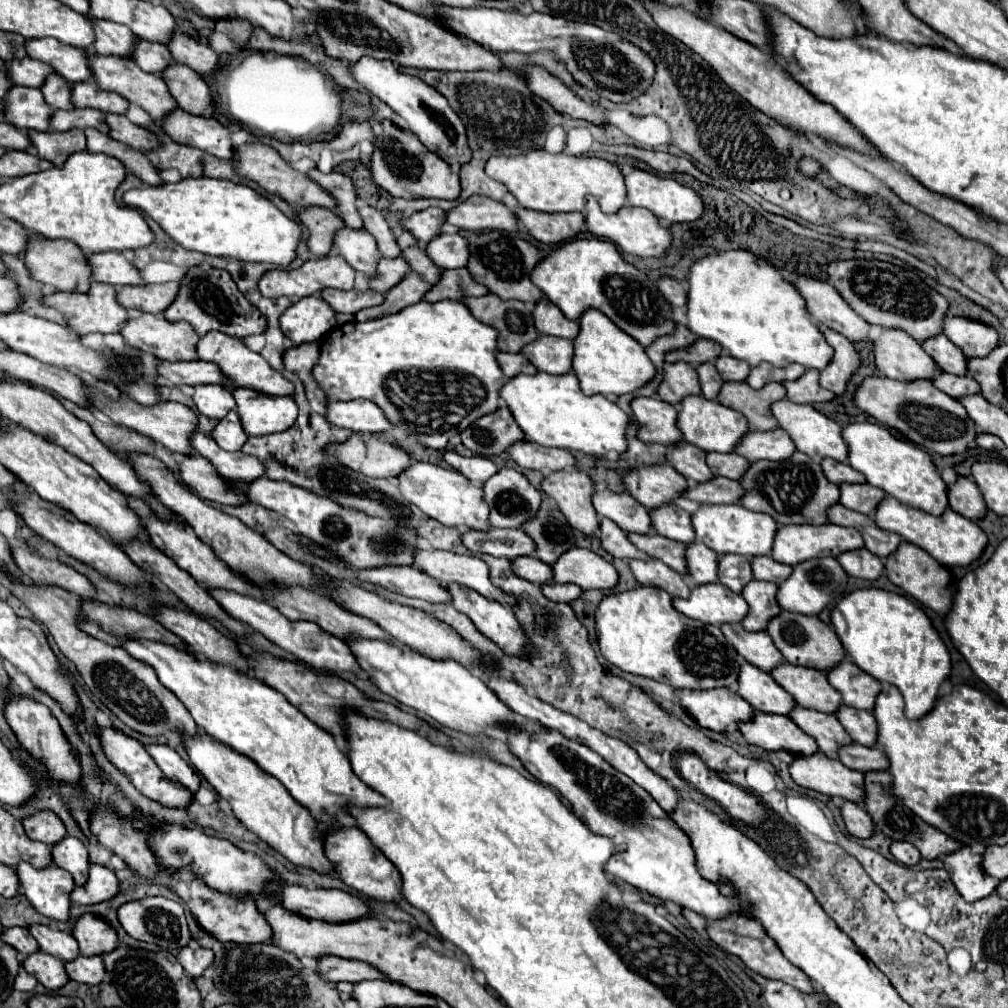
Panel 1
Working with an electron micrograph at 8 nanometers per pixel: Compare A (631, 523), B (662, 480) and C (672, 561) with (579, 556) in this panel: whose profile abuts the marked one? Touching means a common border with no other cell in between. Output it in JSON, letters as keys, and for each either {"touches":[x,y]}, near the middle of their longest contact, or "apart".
{"A":"apart","B":"apart","C":"apart"}

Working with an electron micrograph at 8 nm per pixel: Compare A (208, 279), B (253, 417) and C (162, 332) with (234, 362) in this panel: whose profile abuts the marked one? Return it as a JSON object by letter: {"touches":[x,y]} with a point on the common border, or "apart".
{"A":{"touches":[222,333]},"B":{"touches":[265,393]},"C":{"touches":[196,348]}}

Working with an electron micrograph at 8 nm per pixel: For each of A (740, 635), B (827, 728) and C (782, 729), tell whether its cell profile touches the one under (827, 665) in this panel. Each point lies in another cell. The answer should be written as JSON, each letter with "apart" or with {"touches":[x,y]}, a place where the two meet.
{"A":{"touches":[775,645]},"B":"apart","C":"apart"}

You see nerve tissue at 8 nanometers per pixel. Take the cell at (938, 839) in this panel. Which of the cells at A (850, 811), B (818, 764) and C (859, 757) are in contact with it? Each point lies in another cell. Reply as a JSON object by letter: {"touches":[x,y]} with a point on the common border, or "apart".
{"A":{"touches":[870,816]},"B":{"touches":[864,789]},"C":{"touches":[875,770]}}

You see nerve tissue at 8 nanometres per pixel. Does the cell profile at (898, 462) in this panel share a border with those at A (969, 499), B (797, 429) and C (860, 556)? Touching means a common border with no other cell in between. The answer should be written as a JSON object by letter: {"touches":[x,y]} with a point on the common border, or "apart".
{"A":{"touches":[948,498]},"B":{"touches":[846,444]},"C":"apart"}

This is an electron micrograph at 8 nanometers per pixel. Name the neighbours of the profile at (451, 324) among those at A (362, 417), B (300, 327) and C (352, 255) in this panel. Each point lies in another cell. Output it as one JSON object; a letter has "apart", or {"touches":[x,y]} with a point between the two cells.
{"A":{"touches":[372,401]},"B":{"touches":[329,333]},"C":"apart"}

